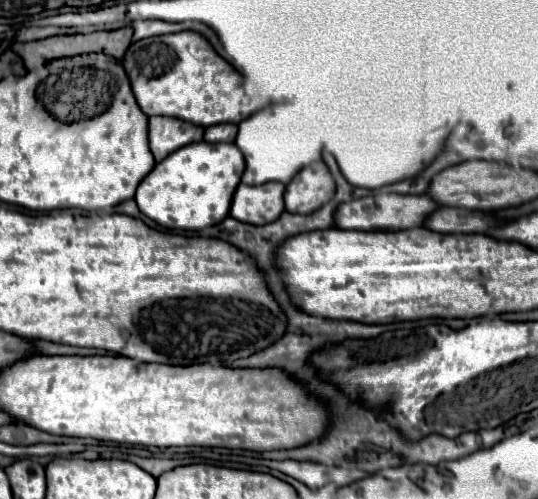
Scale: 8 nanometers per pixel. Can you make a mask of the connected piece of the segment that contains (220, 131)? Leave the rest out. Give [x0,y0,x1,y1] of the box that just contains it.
[204,124,236,142]

